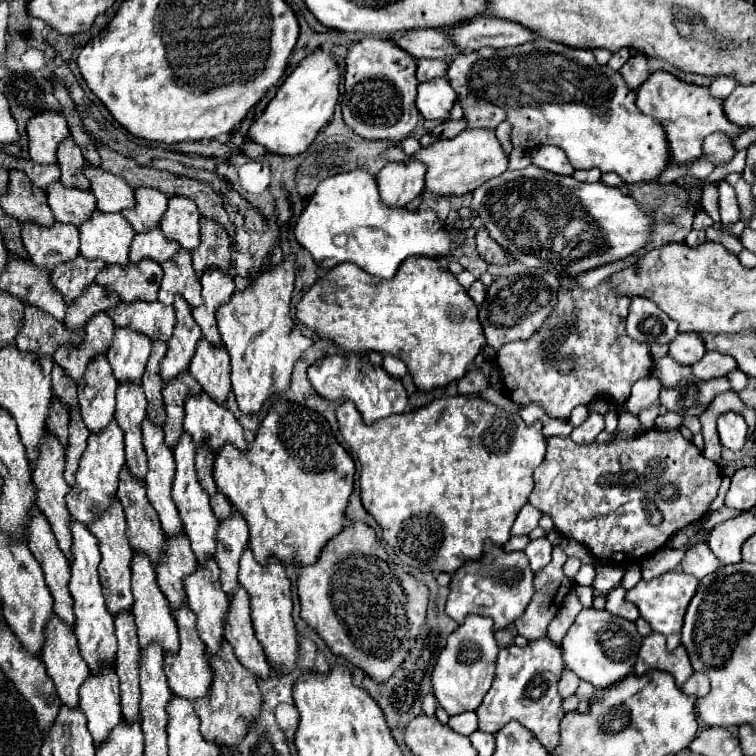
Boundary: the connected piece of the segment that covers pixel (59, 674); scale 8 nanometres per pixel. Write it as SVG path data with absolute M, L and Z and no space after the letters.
M57 616L51 618L49 630L47 630L47 644L43 646L43 664L47 666L49 678L55 682L55 688L57 688L57 694L59 694L61 702L69 710L75 710L79 706L79 688L89 678L91 670L87 668L87 664L79 656L79 648L77 648L77 640L75 640L73 630L67 628Z

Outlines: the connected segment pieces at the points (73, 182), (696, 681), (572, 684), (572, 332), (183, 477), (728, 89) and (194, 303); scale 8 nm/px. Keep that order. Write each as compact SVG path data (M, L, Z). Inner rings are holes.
M67 140L67 144L63 144L63 148L59 148L57 160L59 160L63 186L87 192L89 190L89 180L83 176L85 158L81 154L81 148L73 140Z
M695 672L695 674L687 680L687 684L683 686L683 692L685 692L687 696L695 696L695 698L707 696L707 692L709 692L709 680L707 680L707 676L703 676L701 672Z
M565 670L563 676L561 676L561 680L559 680L559 696L563 700L569 698L569 696L573 696L575 690L577 690L577 684L579 684L579 678L571 670Z
M561 278L561 292L557 298L557 308L551 320L547 320L547 326L543 326L543 332L537 332L533 340L505 344L497 354L497 366L509 398L519 406L539 404L547 416L561 420L567 420L575 406L587 406L599 396L609 398L613 404L623 404L631 386L649 376L653 364L649 346L631 340L625 332L631 298L615 296L605 282L583 292L571 278ZM567 354L575 354L577 364L569 376L563 376L547 358Z
M183 434L183 440L179 440L179 444L175 446L175 462L177 462L177 470L175 470L175 480L173 480L173 500L177 504L179 510L179 518L183 520L185 526L185 534L191 542L191 550L197 556L199 564L207 564L209 560L215 558L215 546L217 546L217 530L219 530L219 522L211 512L209 506L209 496L203 492L203 488L197 482L197 474L195 474L195 446L191 444L191 438L187 434Z
M717 76L709 88L711 88L711 94L715 94L719 98L727 98L735 90L735 86L737 86L737 80L735 78Z
M179 250L175 262L163 264L163 280L159 288L159 302L173 304L175 296L183 296L191 308L197 308L201 302L201 284L191 266L191 254Z

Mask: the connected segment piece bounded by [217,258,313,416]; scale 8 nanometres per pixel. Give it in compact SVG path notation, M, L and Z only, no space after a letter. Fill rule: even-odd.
M285 258L275 268L261 272L253 280L251 288L235 292L231 300L219 310L219 334L231 356L231 390L237 398L241 414L259 414L269 396L277 392L285 394L291 384L293 364L313 344L313 340L303 336L299 326L289 316L293 282L293 258Z

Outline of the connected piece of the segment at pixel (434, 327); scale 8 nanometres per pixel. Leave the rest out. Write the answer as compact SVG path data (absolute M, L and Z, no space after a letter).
M429 256L407 258L391 280L371 278L357 265L344 262L319 278L297 304L297 318L317 332L319 338L331 340L341 352L379 352L383 356L401 358L419 390L433 390L459 380L473 358L485 344L483 328L477 318L477 306L467 296L457 278Z

